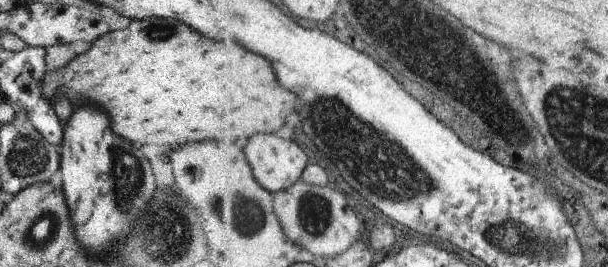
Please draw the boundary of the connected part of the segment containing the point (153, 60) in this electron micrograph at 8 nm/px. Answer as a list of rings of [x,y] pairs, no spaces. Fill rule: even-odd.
[[[149,17],[148,19],[130,19],[129,24],[124,29],[117,29],[102,34],[99,38],[96,38],[91,42],[87,51],[74,55],[74,57],[58,71],[50,73],[45,72],[40,80],[40,87],[42,88],[42,95],[50,100],[53,105],[53,94],[60,90],[67,94],[67,99],[71,106],[79,105],[83,106],[85,103],[93,105],[102,111],[107,113],[110,129],[121,138],[129,140],[129,142],[137,145],[143,143],[153,146],[164,146],[167,151],[171,150],[169,146],[181,146],[185,142],[201,142],[201,140],[239,140],[239,138],[249,138],[253,134],[259,134],[259,132],[277,132],[279,128],[285,126],[287,118],[295,112],[295,108],[299,108],[301,102],[297,102],[297,94],[287,87],[283,88],[283,84],[279,82],[277,74],[275,74],[275,68],[273,64],[265,58],[265,56],[259,56],[259,54],[253,54],[249,50],[245,50],[241,44],[223,44],[223,42],[215,42],[215,40],[209,40],[205,36],[201,36],[195,30],[191,30],[187,25],[184,25],[179,20]]]

